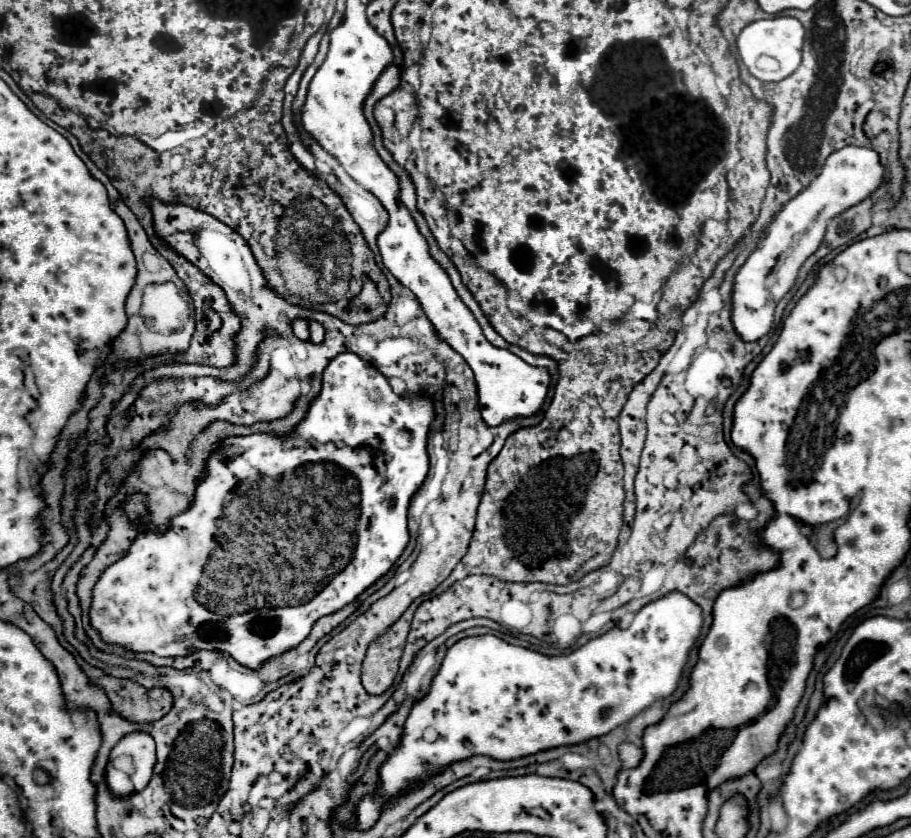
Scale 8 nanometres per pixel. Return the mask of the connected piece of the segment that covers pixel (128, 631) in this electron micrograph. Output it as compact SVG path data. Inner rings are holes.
M340 353L326 367L324 379L322 379L322 391L310 405L304 423L300 423L292 435L274 437L274 435L256 433L248 437L226 439L220 451L216 451L210 457L208 475L198 481L194 505L186 513L180 513L172 519L170 523L172 535L170 531L156 533L148 529L148 533L142 533L132 543L126 557L122 557L102 573L100 581L92 591L94 595L92 611L90 611L92 625L100 631L106 643L118 643L136 653L152 651L162 657L182 657L196 649L218 649L218 651L230 653L240 665L250 669L258 669L266 659L296 647L300 641L308 637L312 625L322 615L334 613L344 605L352 603L364 589L368 589L376 579L388 573L388 569L394 565L394 561L408 545L408 519L406 519L408 503L428 475L426 441L428 441L428 431L432 421L434 421L434 407L430 397L424 397L424 395L398 397L390 389L386 377L378 373L374 365L366 363L354 353ZM374 435L380 439L384 465L386 465L384 475L376 471L374 459L362 447L364 439L370 439ZM302 465L306 465L306 477L310 477L310 505L318 509L318 517L322 517L322 521L342 521L338 529L342 529L342 537L350 541L350 557L354 555L352 561L346 561L346 565L342 565L344 571L338 573L338 577L334 577L334 581L330 581L330 585L326 585L322 593L318 593L304 605L252 609L240 615L220 615L220 613L208 611L204 605L196 601L194 595L202 579L202 567L206 565L210 551L214 551L218 545L216 537L218 537L222 505L226 505L226 501L234 497L234 489L242 481L256 481L260 475L284 477L288 473L294 473ZM346 481L350 481L350 489L354 489L354 493L346 489ZM358 485L362 485L362 501L360 501Z

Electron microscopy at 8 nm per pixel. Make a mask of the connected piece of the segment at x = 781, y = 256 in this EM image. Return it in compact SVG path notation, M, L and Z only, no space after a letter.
M842 147L826 159L822 173L782 207L782 211L766 227L758 249L750 253L734 281L732 323L744 341L758 341L770 331L776 303L796 283L800 265L820 247L826 233L826 223L864 201L882 185L882 181L884 165L874 149Z

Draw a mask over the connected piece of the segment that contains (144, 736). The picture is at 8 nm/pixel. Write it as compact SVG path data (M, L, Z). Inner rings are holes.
M128 733L110 753L108 787L114 795L126 797L142 791L156 765L156 745L148 733Z

